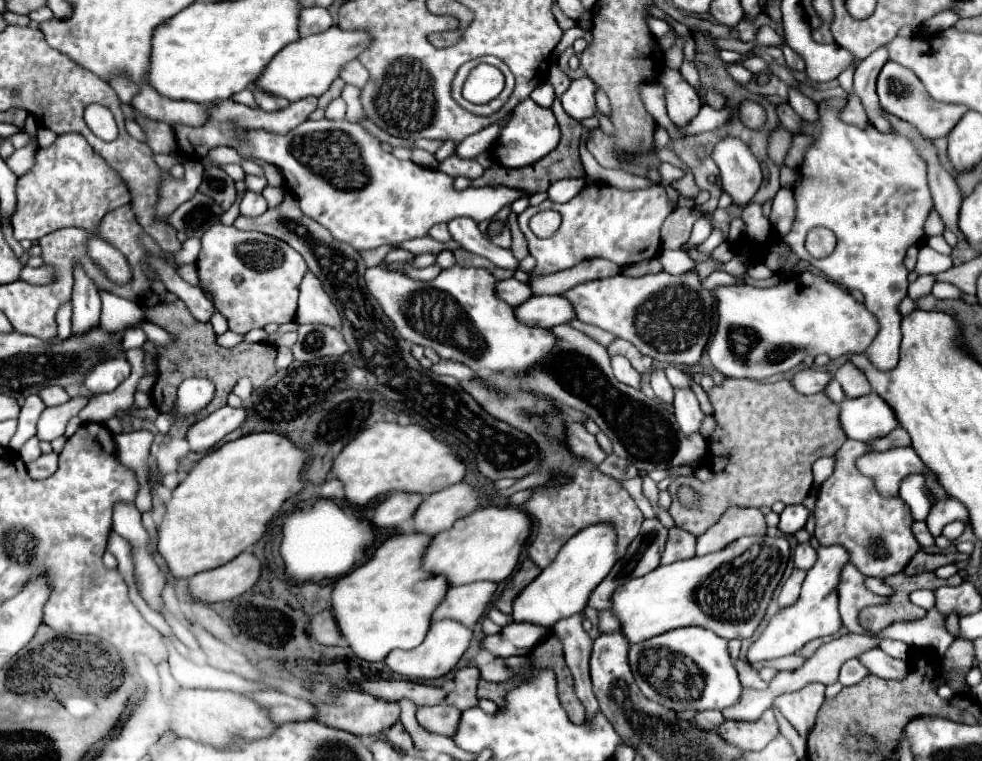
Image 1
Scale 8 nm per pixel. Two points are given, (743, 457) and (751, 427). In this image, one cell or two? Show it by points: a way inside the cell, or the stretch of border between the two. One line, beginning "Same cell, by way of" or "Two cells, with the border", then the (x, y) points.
Same cell, by way of (742, 442)

